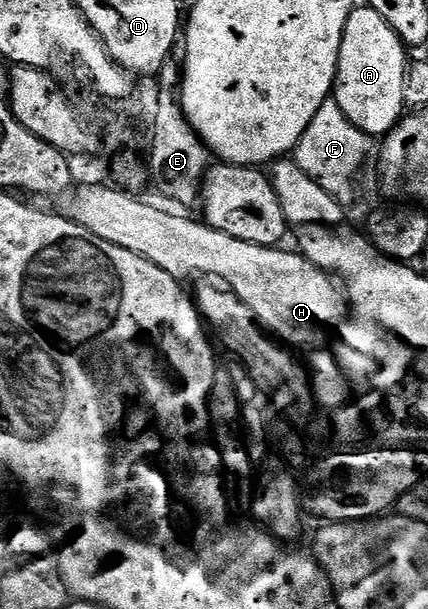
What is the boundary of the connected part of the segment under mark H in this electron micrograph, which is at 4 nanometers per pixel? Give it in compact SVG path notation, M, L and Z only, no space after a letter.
M79 184L68 197L68 219L95 234L95 238L103 238L103 242L123 246L123 250L147 258L147 262L159 266L159 270L167 270L179 281L188 281L188 276L193 276L220 282L257 315L278 341L289 346L317 346L328 324L337 326L346 319L347 296L338 281L300 252L284 252L281 246L264 248L231 238L231 234L223 234L200 219L188 220L165 208L144 204L133 197L136 195L132 191L117 186Z

